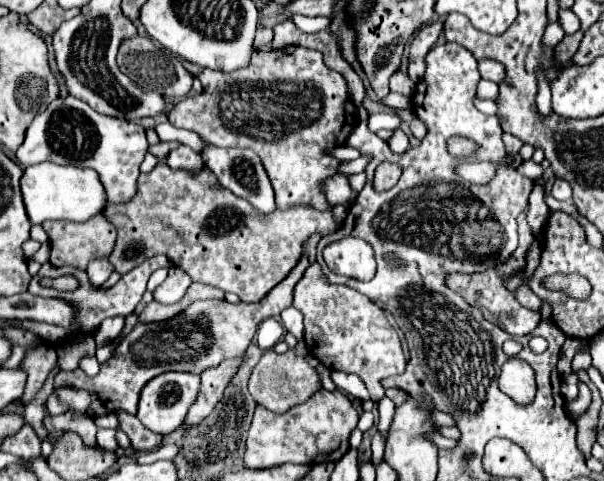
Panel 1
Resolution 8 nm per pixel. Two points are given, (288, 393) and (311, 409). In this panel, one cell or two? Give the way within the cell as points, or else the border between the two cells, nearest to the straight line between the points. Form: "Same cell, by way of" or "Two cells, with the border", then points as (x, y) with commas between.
Two cells, with the border (257, 405), (268, 408), (272, 412), (282, 413), (298, 404), (303, 404), (321, 389)

